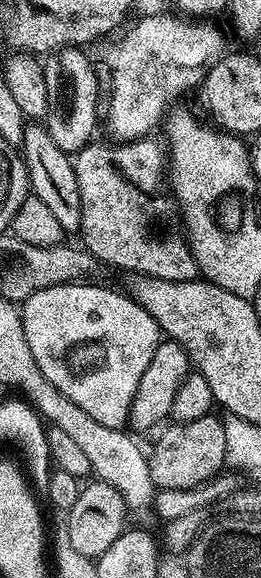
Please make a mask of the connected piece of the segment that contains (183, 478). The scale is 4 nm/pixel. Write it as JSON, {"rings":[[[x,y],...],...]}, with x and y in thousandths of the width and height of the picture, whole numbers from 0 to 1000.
{"rings":[[[801,715],[793,718],[778,718],[774,721],[759,721],[759,728],[713,728],[709,732],[663,730],[655,734],[659,739],[632,737],[625,744],[609,747],[617,753],[602,756],[598,768],[586,770],[582,780],[575,779],[575,785],[567,787],[575,825],[582,827],[586,837],[594,837],[602,844],[628,844],[636,848],[728,848],[736,843],[770,843],[770,839],[797,834],[797,830],[820,829],[831,822],[847,820],[851,810],[862,806],[858,792],[866,791],[866,742],[858,740],[858,725],[843,721],[824,725],[820,720],[824,716]]]}

